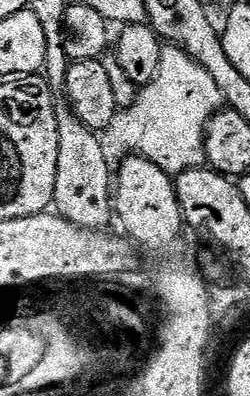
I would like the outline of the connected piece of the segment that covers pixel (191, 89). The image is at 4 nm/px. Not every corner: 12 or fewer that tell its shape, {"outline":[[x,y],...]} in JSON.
{"outline":[[187,49],[106,130],[169,175],[206,161],[224,96]]}

